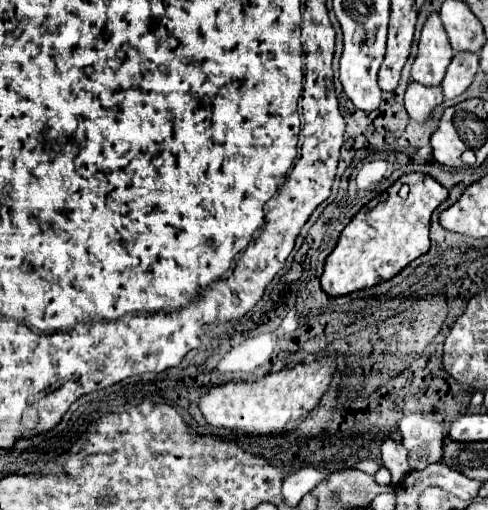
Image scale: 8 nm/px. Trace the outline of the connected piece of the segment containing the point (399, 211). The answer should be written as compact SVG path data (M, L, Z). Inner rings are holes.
M402 174L386 192L370 200L342 230L336 248L326 258L324 272L320 276L322 290L328 296L340 296L396 276L406 264L428 252L430 216L446 198L448 190L428 174ZM402 184L410 186L406 200L398 196Z

